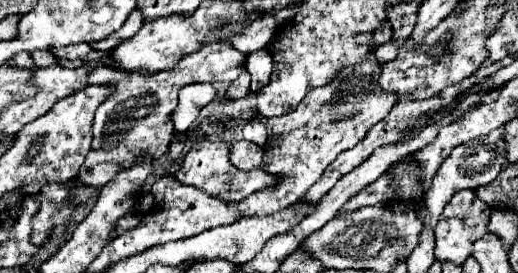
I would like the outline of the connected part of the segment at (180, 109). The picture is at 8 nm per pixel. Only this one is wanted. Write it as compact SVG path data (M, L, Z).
M187 85L179 91L179 105L171 113L175 129L185 133L189 125L199 117L199 111L215 97L213 85Z

